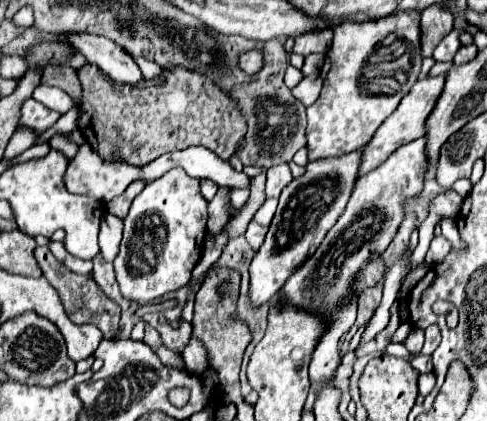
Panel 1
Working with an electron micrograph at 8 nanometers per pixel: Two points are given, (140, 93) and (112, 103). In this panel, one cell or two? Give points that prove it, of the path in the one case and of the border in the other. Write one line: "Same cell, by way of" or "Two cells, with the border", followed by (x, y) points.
Same cell, by way of (126, 99)

